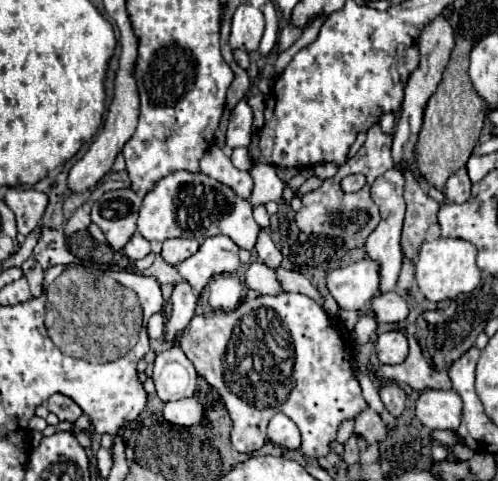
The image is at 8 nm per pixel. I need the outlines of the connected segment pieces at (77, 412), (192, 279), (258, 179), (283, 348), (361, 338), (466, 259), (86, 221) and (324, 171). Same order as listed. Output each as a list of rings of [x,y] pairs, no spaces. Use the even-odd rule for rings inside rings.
[[[57,393],[57,395],[51,395],[45,405],[47,405],[47,409],[49,409],[51,413],[55,413],[61,421],[75,423],[75,421],[83,415],[83,409],[81,409],[73,399],[69,399],[69,397],[65,397],[65,395],[59,395],[59,393]]]
[[[227,235],[207,237],[199,251],[177,265],[179,275],[197,291],[221,273],[235,273],[239,267],[239,247]]]
[[[261,163],[259,167],[255,167],[251,171],[255,187],[253,193],[249,197],[249,201],[253,203],[253,207],[261,205],[261,203],[269,203],[269,201],[281,201],[281,193],[283,193],[283,181],[277,177],[275,167]]]
[[[283,291],[279,295],[261,295],[257,299],[243,299],[233,311],[195,315],[181,333],[179,347],[187,353],[197,373],[221,395],[233,421],[231,445],[239,453],[249,455],[261,449],[267,439],[267,423],[275,413],[285,413],[301,431],[301,453],[311,459],[325,457],[331,451],[329,445],[335,441],[339,425],[345,419],[355,419],[369,407],[353,371],[353,351],[351,347],[347,351],[341,329],[317,301],[301,293]]]
[[[363,315],[363,317],[355,323],[355,327],[353,327],[353,337],[355,337],[355,341],[357,341],[359,345],[365,345],[365,343],[369,341],[371,333],[375,333],[377,325],[378,323],[373,317]]]
[[[433,239],[425,241],[419,249],[415,261],[415,281],[419,291],[431,301],[439,303],[445,299],[455,299],[461,293],[473,291],[481,281],[481,271],[475,263],[477,249],[463,239]]]
[[[89,204],[78,208],[64,227],[65,235],[70,236],[77,231],[87,229],[91,224],[90,212],[91,206]]]
[[[330,162],[321,163],[313,167],[314,175],[322,180],[333,177],[338,170],[338,166]]]

